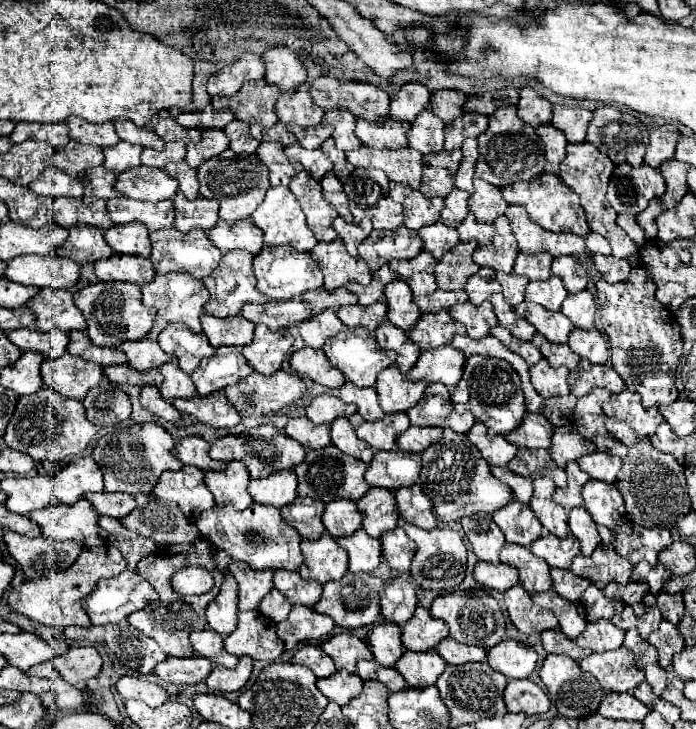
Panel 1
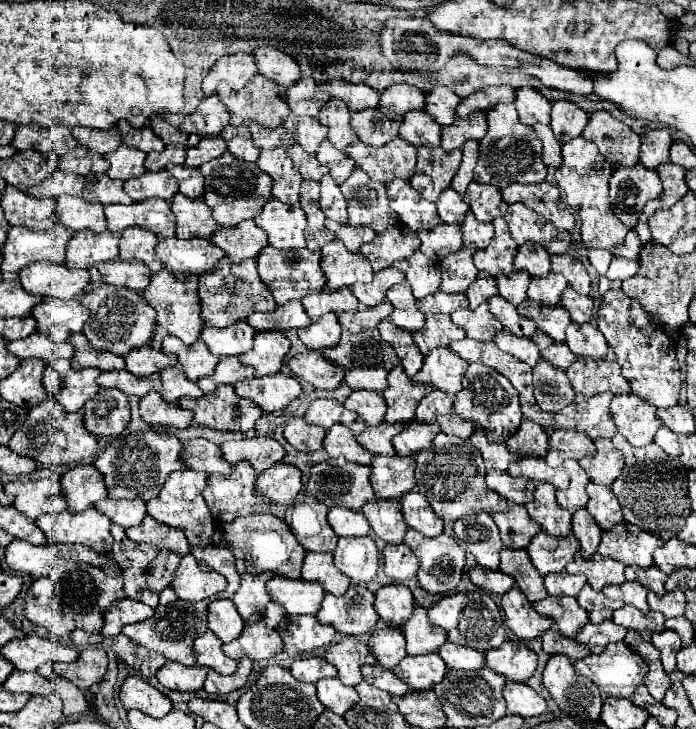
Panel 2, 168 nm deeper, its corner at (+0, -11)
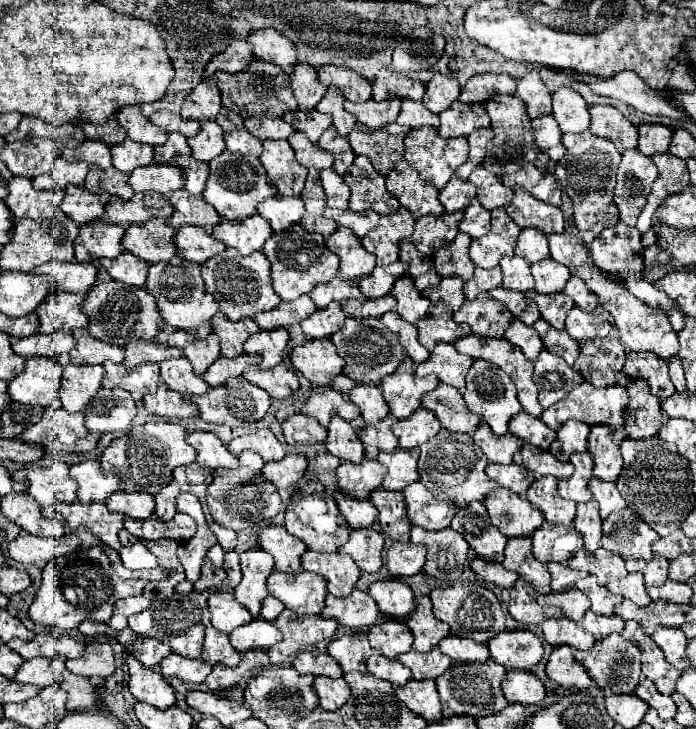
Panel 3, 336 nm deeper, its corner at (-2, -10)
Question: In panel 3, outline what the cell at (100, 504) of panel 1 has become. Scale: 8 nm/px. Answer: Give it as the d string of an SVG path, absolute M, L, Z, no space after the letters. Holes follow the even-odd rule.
M116 492L106 502L108 510L130 516L130 518L148 518L154 512L154 498L146 492Z

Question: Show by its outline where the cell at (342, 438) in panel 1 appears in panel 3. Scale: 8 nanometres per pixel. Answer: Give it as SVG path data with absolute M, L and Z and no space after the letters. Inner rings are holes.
M332 418L328 424L328 438L326 448L332 456L348 462L362 462L364 460L364 444L360 442L356 430L342 418Z

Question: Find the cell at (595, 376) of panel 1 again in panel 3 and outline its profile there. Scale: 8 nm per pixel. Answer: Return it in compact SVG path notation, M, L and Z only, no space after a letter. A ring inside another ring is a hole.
M592 338L580 342L580 356L576 358L574 368L586 382L604 388L620 384L618 376L624 360L624 344L618 338Z

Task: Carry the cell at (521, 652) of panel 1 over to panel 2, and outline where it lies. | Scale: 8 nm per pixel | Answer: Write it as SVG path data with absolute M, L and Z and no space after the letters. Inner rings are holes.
M504 641L502 647L486 651L486 665L510 681L528 681L536 671L536 653L524 643Z

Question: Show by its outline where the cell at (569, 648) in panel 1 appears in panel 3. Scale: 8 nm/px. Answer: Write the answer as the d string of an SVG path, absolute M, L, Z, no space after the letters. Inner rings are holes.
M550 618L542 622L542 632L548 644L552 646L570 646L576 650L588 650L596 638L588 634L580 624L572 622L570 618Z

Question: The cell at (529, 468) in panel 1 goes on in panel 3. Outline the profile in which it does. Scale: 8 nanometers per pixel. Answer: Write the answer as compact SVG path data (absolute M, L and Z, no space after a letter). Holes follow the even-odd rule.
M524 444L520 448L520 452L516 452L514 462L532 470L536 474L536 478L550 474L550 476L556 476L558 480L564 480L574 470L572 462L558 462L548 450L540 450L540 448L528 446L528 444Z

